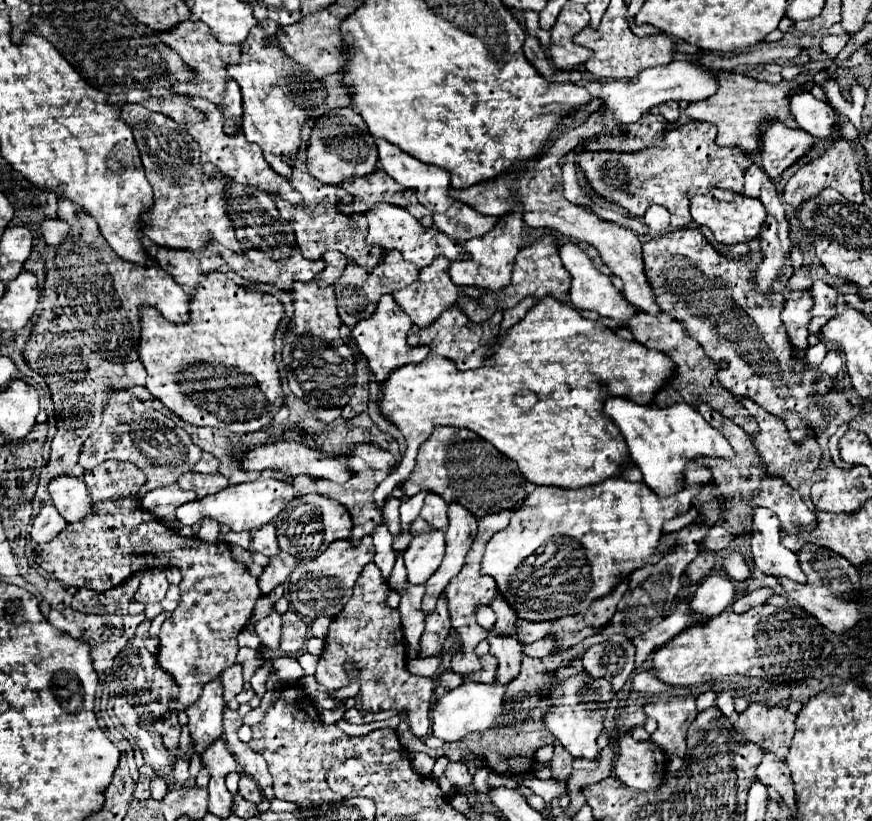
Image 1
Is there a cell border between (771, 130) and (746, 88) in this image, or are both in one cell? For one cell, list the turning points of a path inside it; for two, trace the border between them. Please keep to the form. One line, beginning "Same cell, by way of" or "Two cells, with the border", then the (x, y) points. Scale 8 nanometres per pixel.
Two cells, with the border (761, 152), (761, 126), (766, 121), (779, 121), (781, 124), (784, 124), (786, 127), (789, 127), (790, 129), (799, 128)

